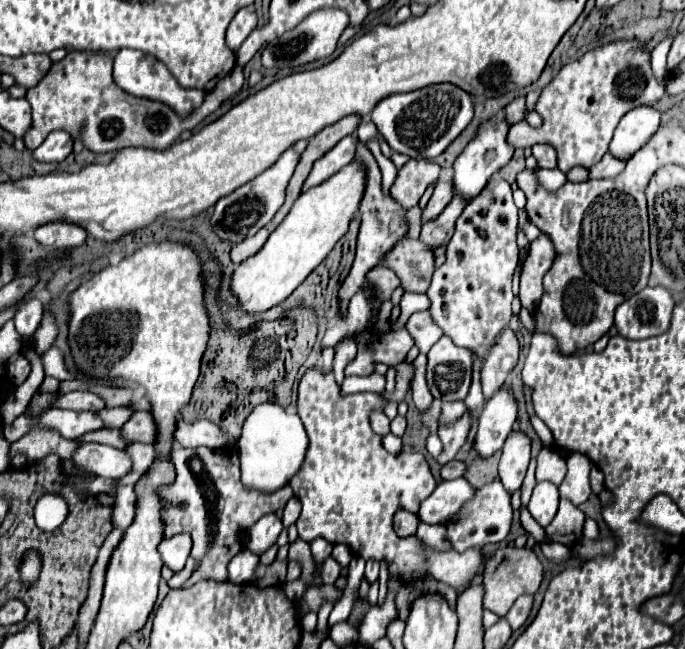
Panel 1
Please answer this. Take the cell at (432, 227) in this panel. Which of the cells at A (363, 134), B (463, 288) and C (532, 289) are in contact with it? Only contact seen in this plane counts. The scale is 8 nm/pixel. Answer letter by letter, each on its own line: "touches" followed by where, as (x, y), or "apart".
A: apart
B: touches (455, 223)
C: apart

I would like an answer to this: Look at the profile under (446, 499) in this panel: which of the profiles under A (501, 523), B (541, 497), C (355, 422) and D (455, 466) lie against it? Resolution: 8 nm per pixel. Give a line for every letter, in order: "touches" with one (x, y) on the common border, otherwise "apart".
A: touches (463, 506)
B: apart
C: touches (425, 498)
D: touches (453, 479)

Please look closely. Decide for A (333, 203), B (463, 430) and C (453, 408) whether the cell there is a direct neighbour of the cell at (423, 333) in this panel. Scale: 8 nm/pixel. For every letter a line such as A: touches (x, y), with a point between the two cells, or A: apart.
A: apart
B: apart
C: apart

